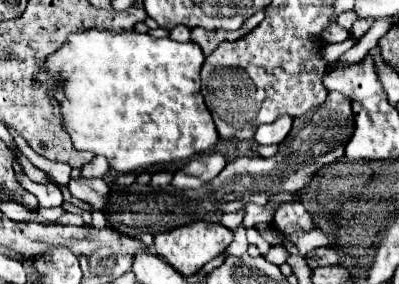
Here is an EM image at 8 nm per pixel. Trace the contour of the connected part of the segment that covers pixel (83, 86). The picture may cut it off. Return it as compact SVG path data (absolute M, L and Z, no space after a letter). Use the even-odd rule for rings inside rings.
M85 30L85 32L71 34L65 40L65 44L47 58L47 68L51 70L53 76L57 76L59 92L55 92L55 96L61 102L63 120L65 120L65 126L67 126L67 130L71 134L73 146L77 150L89 150L93 154L105 156L109 166L115 172L119 172L119 174L131 174L135 170L145 170L149 166L163 166L163 164L169 164L169 162L171 164L173 162L187 162L187 160L191 160L195 156L211 152L219 144L219 132L215 128L213 116L211 116L203 96L201 96L201 78L199 78L199 72L203 68L203 62L205 62L203 50L195 42L181 44L181 42L171 40L171 38L153 38L149 34L137 34L137 32L119 32L119 34L113 34L113 32L101 32L101 30Z

